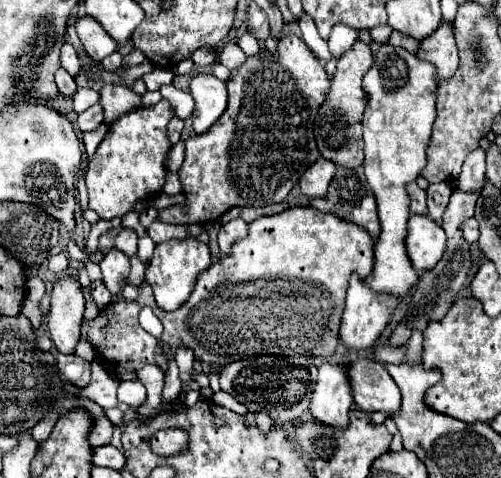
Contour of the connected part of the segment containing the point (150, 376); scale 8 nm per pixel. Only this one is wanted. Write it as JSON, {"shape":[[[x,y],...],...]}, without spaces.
{"shape":[[[144,365],[136,371],[136,377],[144,383],[148,391],[148,401],[138,407],[142,415],[154,415],[162,401],[162,385],[164,385],[164,371],[158,365]]]}

